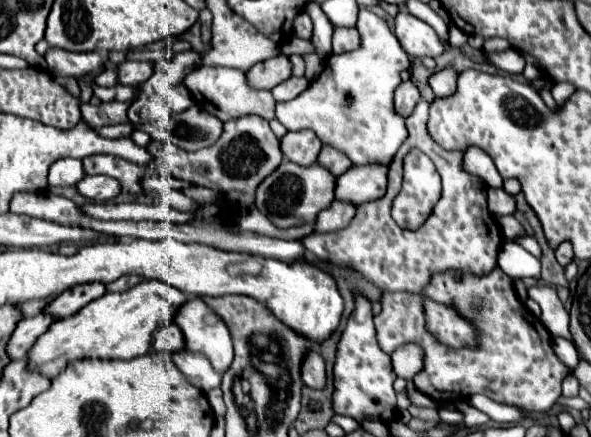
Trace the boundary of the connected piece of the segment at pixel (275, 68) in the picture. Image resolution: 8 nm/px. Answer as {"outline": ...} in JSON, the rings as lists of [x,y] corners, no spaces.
{"outline":[[[285,54],[259,62],[247,72],[249,84],[259,90],[271,90],[277,84],[285,82],[287,78],[291,78],[291,62],[289,62],[289,56]]]}

